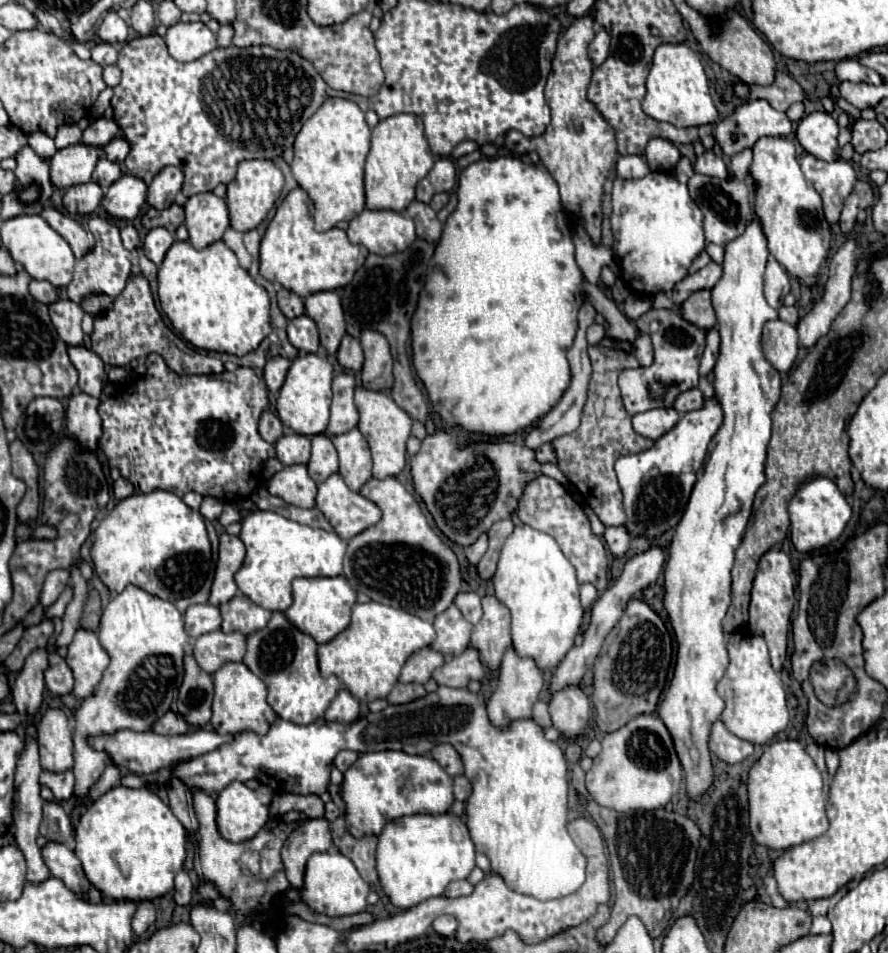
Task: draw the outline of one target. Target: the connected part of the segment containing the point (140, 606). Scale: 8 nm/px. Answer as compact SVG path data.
M127 586L103 610L101 626L99 626L99 640L101 640L101 646L109 652L111 662L109 662L101 682L97 684L95 692L89 698L85 698L81 702L81 706L77 708L77 712L75 712L75 732L73 732L75 766L73 766L73 774L75 774L75 780L77 780L77 784L75 784L75 802L81 804L81 806L87 804L89 790L97 784L97 780L101 778L105 766L111 762L109 754L101 752L101 750L93 750L89 746L87 738L113 734L113 732L119 732L119 730L125 730L125 728L133 730L133 732L151 730L153 724L171 708L173 692L183 680L183 654L185 654L185 644L187 644L189 636L185 632L183 616L179 614L179 610L171 602L165 602L157 596L151 596L151 594L147 594L145 590L141 590L137 586Z

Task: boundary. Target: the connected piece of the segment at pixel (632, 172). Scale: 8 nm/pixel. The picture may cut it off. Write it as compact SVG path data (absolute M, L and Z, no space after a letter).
M621 156L617 160L619 178L641 178L645 174L649 174L649 166L643 156Z

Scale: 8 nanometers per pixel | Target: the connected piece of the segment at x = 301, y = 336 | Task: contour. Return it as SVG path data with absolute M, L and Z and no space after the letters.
M299 316L293 318L287 326L287 334L289 334L289 342L303 352L317 352L319 350L319 334L317 334L317 326L309 316Z

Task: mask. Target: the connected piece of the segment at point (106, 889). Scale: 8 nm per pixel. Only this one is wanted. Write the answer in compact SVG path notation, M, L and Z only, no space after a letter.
M115 786L111 788L109 792L105 792L103 796L99 796L87 810L85 814L81 814L81 820L79 820L79 826L75 828L75 840L77 840L77 846L75 846L75 854L77 858L81 860L83 864L83 870L85 870L85 876L89 878L89 882L101 892L105 894L107 898L113 898L113 900L153 900L153 898L159 898L167 892L173 890L173 878L175 874L183 868L185 860L187 860L187 832L183 828L183 824L177 820L177 816L171 812L171 808L149 788L125 788L125 786Z

